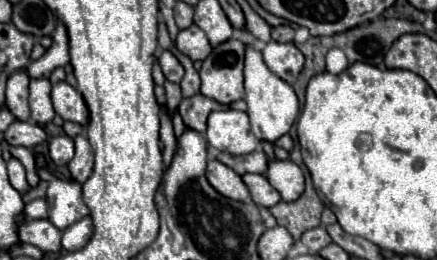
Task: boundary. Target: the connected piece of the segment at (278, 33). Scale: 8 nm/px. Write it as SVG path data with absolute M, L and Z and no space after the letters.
M276 26L272 28L272 40L276 42L292 42L294 30L290 26Z

